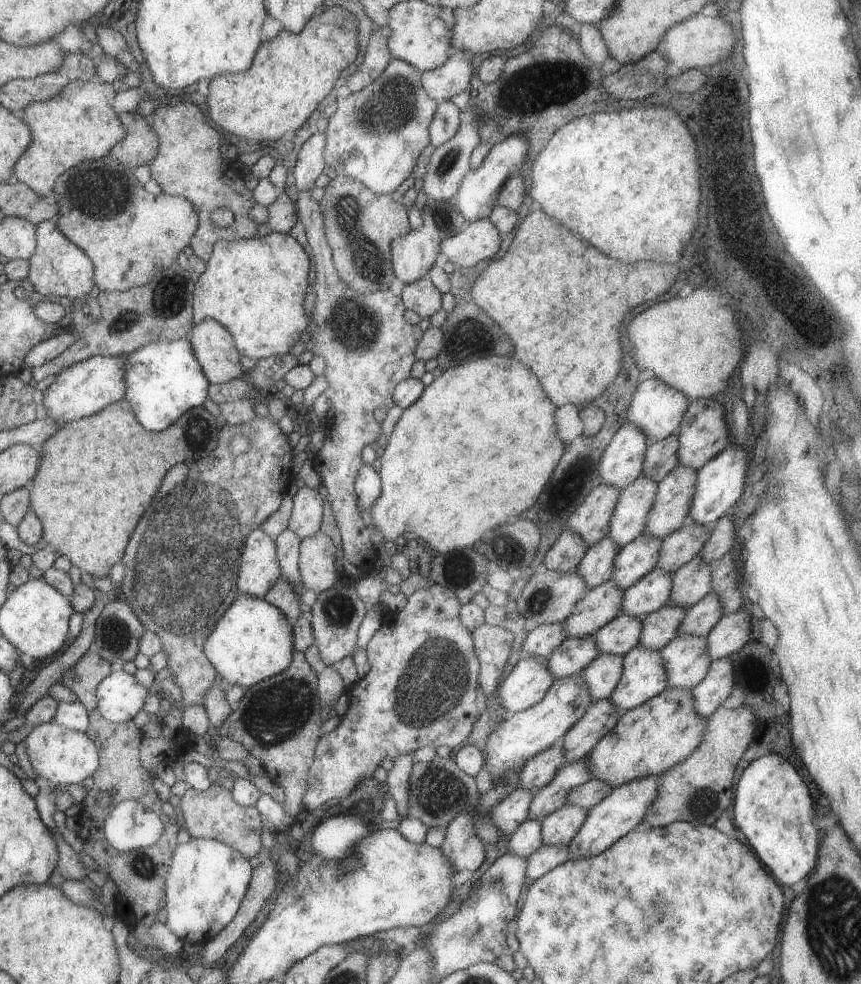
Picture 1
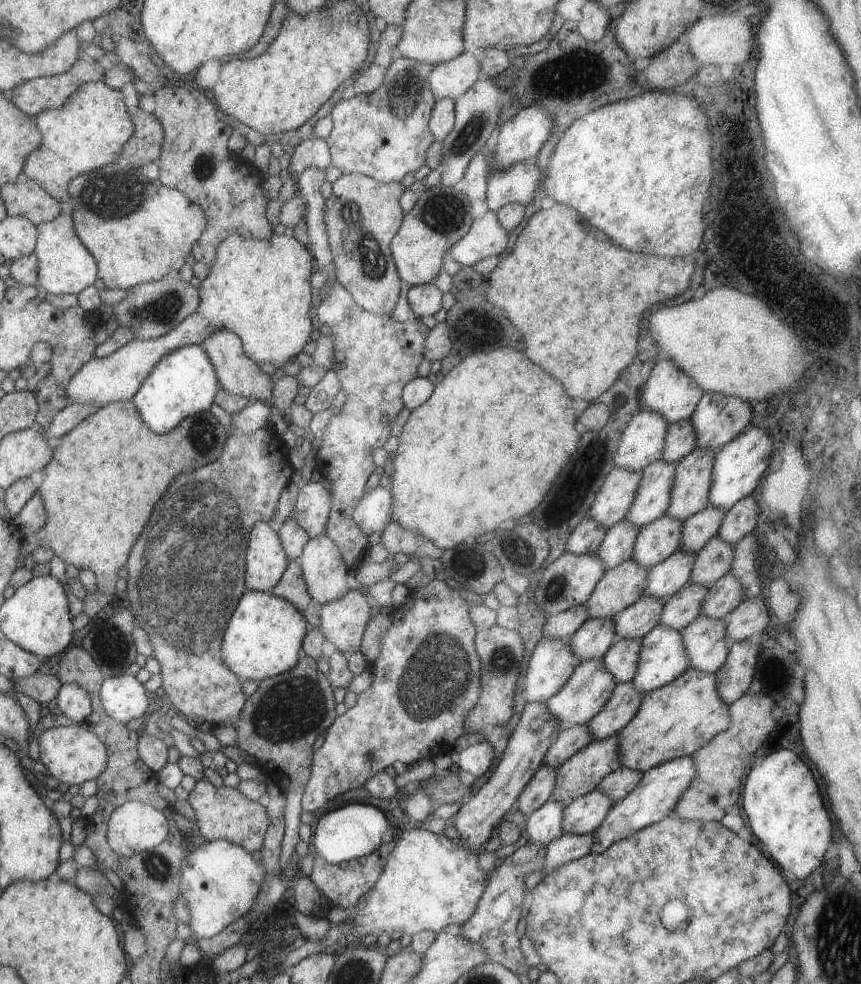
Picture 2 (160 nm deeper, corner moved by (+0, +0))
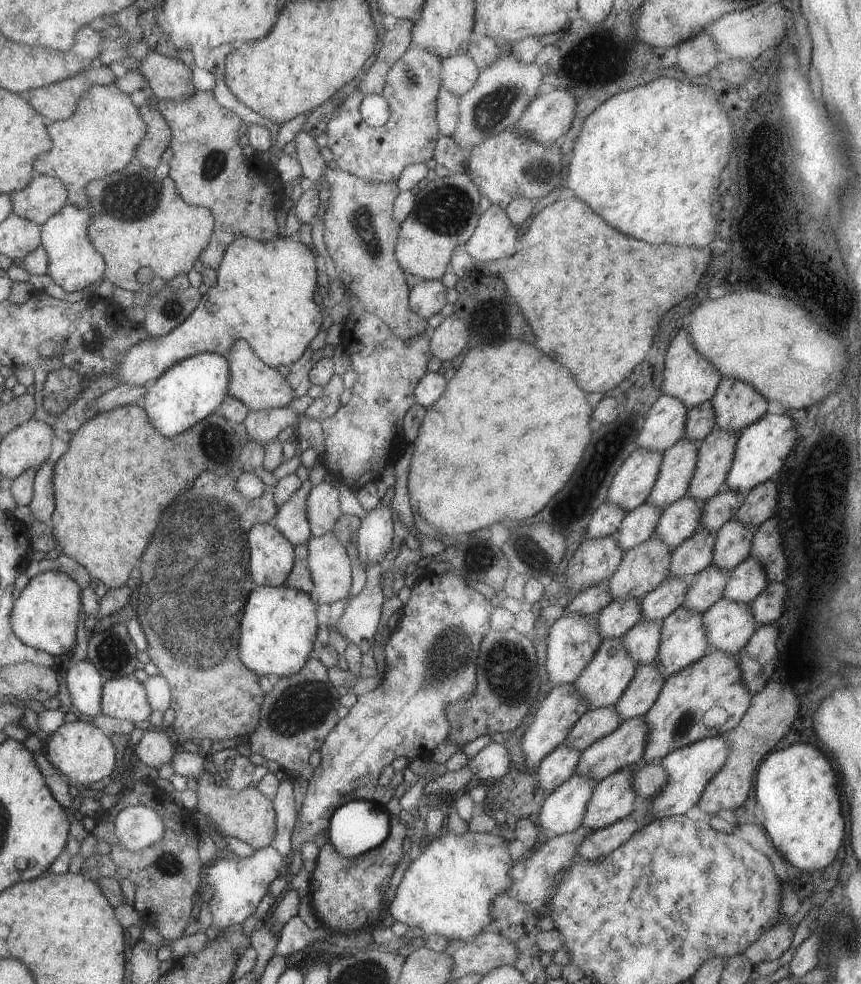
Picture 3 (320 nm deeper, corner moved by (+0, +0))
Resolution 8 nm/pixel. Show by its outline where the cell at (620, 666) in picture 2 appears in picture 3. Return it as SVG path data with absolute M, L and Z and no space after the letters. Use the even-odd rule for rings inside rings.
M642 620L634 624L623 636L621 642L625 644L625 650L629 658L635 662L635 666L645 666L653 663L657 646L659 646L659 630L661 622Z

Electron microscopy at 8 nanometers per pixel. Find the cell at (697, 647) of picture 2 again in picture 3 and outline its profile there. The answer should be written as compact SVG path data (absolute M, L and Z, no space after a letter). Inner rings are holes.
M722 598L701 614L701 624L705 628L709 649L735 656L745 646L745 642L757 628L747 606L749 603L737 604Z

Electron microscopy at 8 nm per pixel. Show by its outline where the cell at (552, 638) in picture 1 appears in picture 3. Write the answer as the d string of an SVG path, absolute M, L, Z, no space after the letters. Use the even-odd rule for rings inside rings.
M606 582L597 586L584 588L569 600L564 606L565 614L583 614L583 616L597 615L598 612L611 602L611 594L607 592Z

